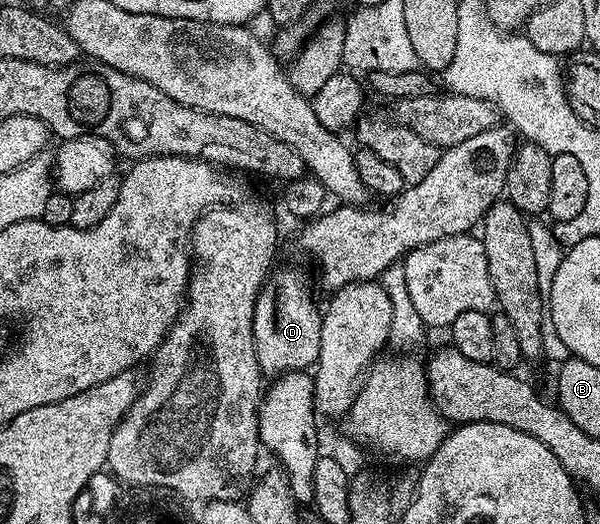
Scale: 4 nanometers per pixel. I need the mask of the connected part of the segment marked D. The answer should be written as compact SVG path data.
M294 269L271 272L258 292L252 323L254 346L263 378L273 379L284 373L309 370L320 355L321 326L320 305L314 302L309 283Z

